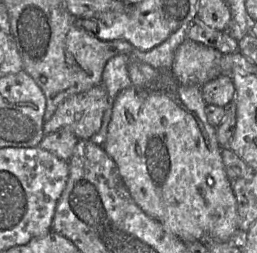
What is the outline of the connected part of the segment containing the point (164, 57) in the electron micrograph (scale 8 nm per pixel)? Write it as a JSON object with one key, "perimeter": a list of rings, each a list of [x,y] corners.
{"perimeter":[[[182,25],[173,32],[163,43],[149,51],[141,51],[134,48],[132,56],[142,63],[148,64],[156,69],[168,69],[173,62],[176,49],[187,40],[189,25]]]}

